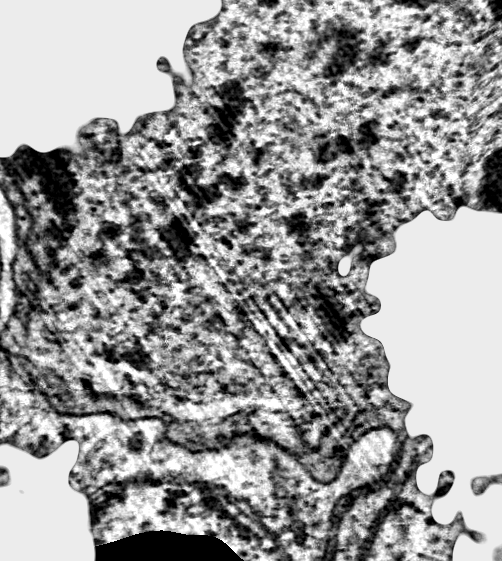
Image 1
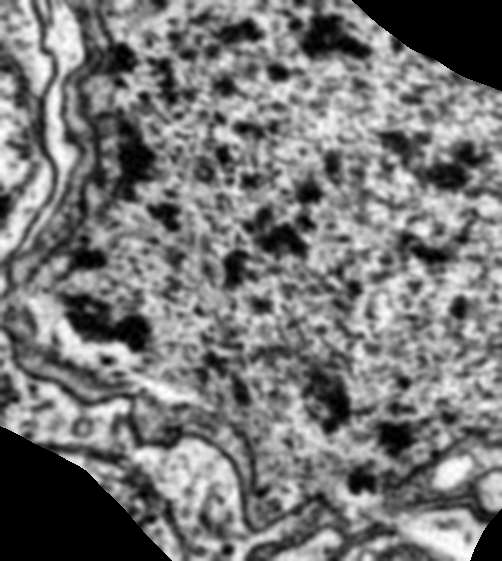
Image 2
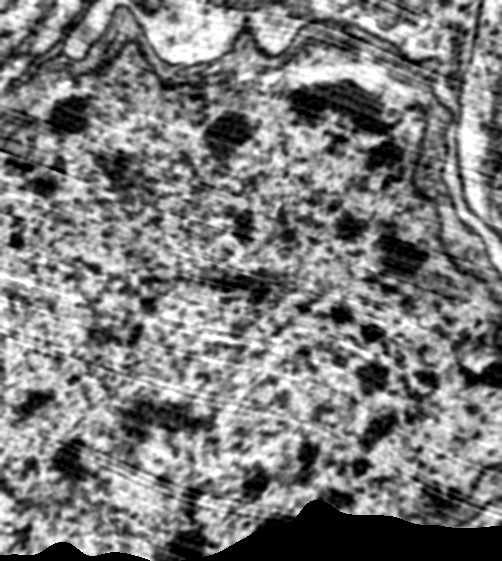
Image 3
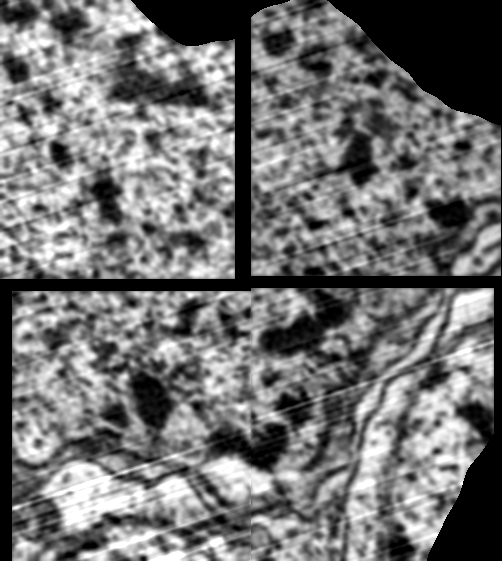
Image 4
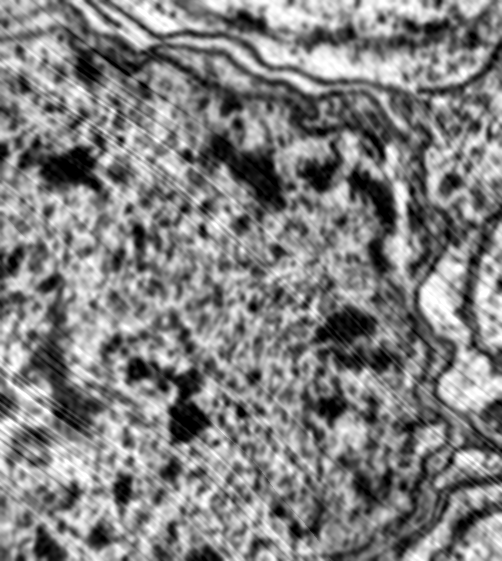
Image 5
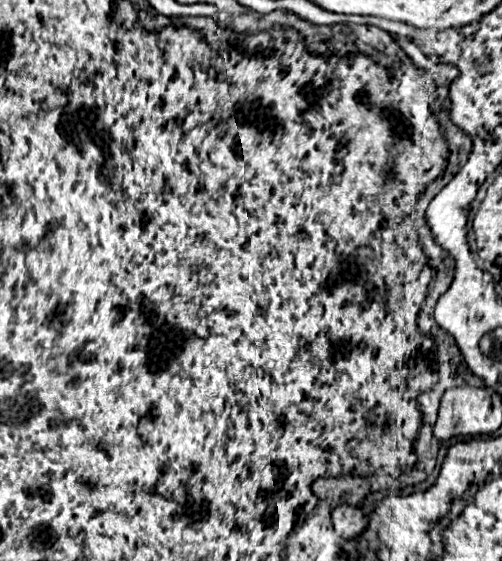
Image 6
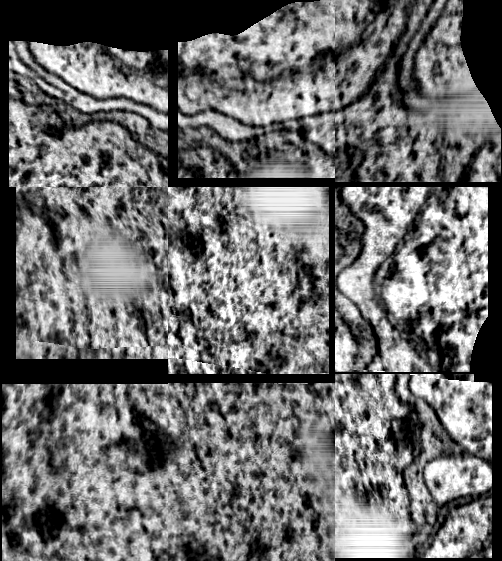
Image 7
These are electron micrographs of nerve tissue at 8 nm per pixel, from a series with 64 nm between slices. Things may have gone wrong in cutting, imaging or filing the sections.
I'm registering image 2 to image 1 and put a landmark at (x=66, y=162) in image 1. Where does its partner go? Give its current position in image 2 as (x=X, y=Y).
(x=148, y=134)

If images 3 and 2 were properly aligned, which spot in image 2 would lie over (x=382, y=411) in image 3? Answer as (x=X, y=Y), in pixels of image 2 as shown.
(x=223, y=53)

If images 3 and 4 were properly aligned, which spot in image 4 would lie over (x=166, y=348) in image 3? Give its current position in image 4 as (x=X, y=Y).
(x=130, y=155)

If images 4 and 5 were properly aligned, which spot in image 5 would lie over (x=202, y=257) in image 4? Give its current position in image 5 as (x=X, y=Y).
(x=211, y=283)

